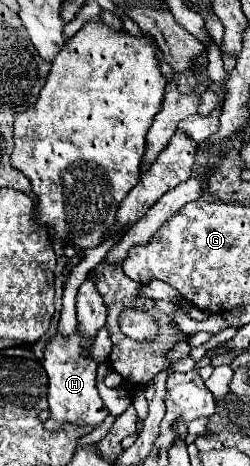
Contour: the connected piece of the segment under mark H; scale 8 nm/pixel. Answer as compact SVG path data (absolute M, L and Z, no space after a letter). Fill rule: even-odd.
M78 329L70 335L64 337L60 331L56 331L54 339L46 343L44 349L44 369L48 373L48 409L50 409L50 419L46 421L48 431L58 429L64 421L76 423L76 425L100 425L104 417L108 415L108 409L104 401L100 399L100 393L96 389L96 369L98 363L90 361L86 357L86 351L94 345L94 339L84 337Z

